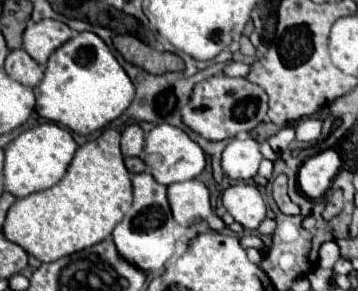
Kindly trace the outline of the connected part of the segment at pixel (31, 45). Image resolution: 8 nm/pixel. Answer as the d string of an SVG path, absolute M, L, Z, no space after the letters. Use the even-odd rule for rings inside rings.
M43 19L31 27L25 29L23 33L23 49L39 63L45 65L49 55L61 47L65 41L69 41L73 37L73 31L61 23L61 21L53 21L53 19Z

